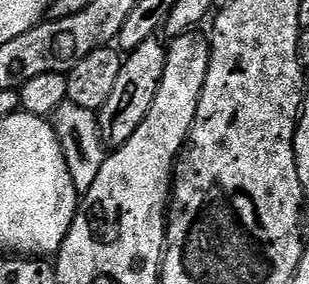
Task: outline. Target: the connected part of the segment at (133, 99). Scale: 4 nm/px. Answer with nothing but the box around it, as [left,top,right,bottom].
[97,37,166,148]

